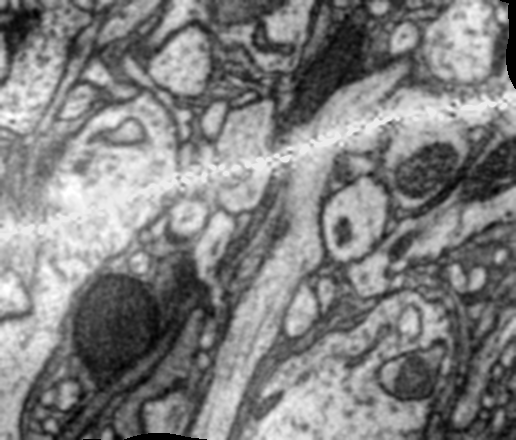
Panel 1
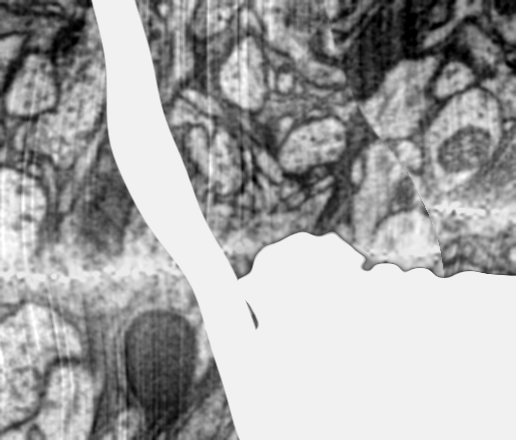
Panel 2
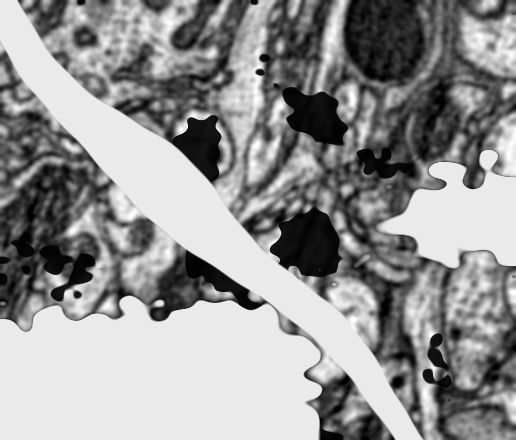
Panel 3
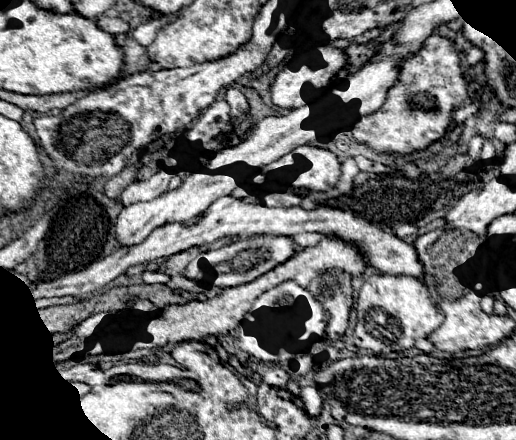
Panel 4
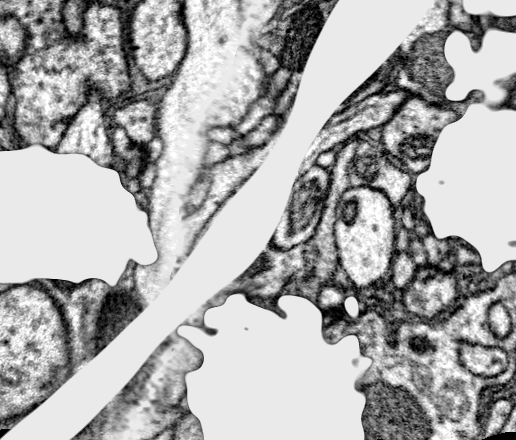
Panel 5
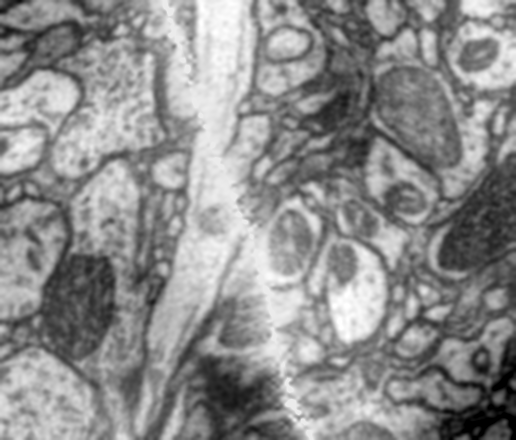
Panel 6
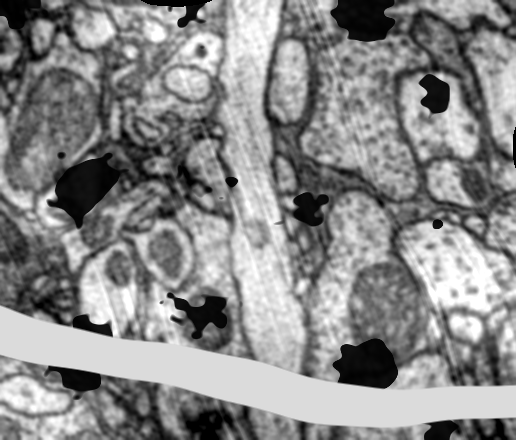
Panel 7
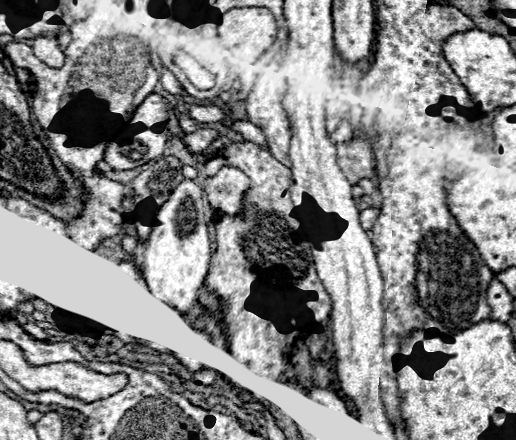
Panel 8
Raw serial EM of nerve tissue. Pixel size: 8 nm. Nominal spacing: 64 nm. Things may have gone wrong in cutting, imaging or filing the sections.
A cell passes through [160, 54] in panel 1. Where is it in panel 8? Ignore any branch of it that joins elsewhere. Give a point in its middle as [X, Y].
[352, 16]

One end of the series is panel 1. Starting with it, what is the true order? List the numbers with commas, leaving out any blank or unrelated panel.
1, 2, 3, 4, 5, 6, 7, 8

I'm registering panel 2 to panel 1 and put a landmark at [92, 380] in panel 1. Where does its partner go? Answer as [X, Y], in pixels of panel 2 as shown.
[142, 417]

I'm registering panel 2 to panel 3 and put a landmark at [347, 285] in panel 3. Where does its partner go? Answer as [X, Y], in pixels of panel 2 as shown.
[245, 97]

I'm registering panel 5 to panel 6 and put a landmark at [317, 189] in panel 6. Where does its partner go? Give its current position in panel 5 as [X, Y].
[335, 151]

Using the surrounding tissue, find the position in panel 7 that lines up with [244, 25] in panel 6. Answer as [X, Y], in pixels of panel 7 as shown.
[229, 67]

